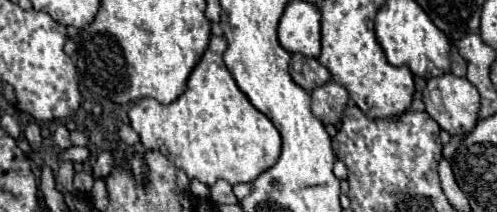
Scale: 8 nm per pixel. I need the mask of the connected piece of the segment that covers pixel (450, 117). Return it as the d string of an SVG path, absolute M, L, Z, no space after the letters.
M453 74L431 78L423 90L423 102L429 116L433 116L433 120L437 120L437 124L451 136L467 134L473 130L473 124L477 124L479 96L477 88L467 78L457 78Z

